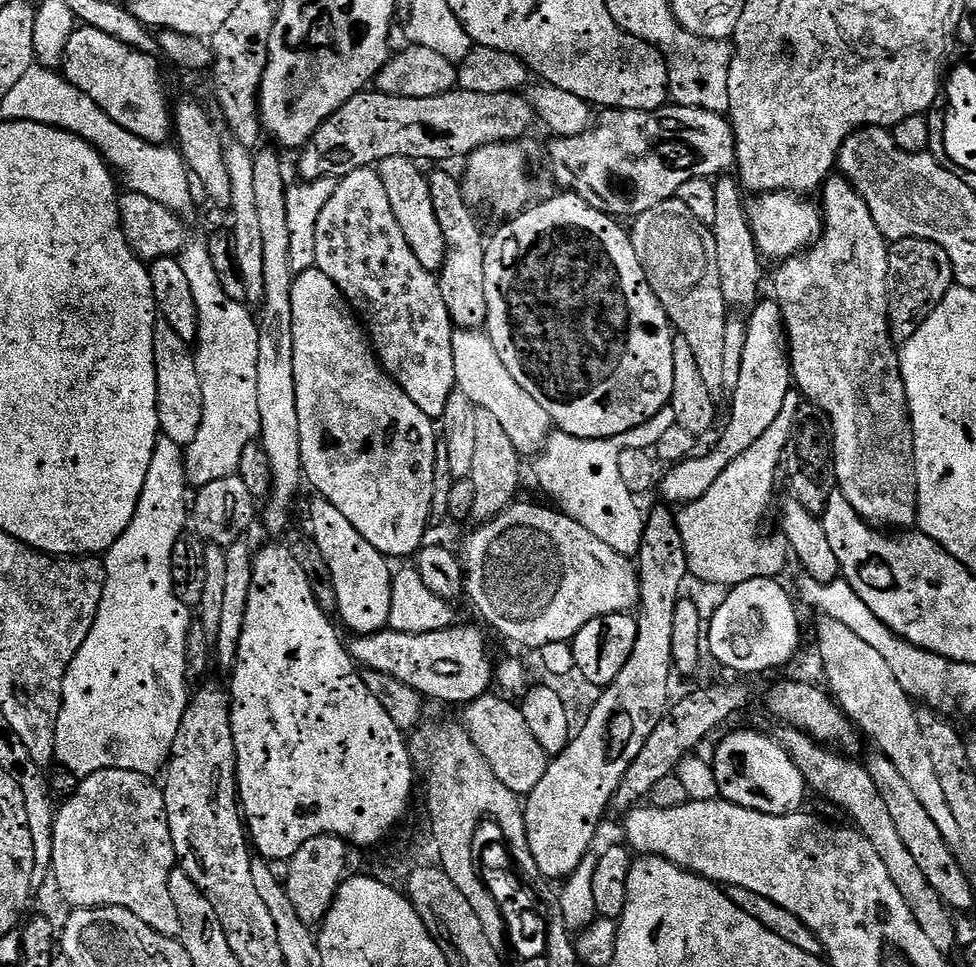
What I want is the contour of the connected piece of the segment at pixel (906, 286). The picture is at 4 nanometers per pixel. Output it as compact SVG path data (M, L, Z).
M922 238L893 240L888 245L888 325L893 340L906 342L938 310L942 298L954 287L952 263L938 246Z

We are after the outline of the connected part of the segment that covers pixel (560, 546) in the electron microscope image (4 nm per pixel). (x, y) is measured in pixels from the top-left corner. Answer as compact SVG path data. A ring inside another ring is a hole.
M513 502L509 504L504 511L491 517L485 523L488 524L485 528L474 529L469 534L468 541L464 544L464 552L462 551L464 590L467 599L472 599L472 604L480 611L481 618L498 635L505 636L506 639L513 640L514 643L521 644L524 648L538 650L550 642L571 641L572 637L578 634L578 630L582 630L582 626L586 626L586 622L590 622L594 618L605 616L606 614L614 614L615 612L631 613L639 605L640 577L637 569L634 567L633 561L629 557L618 554L618 550L610 550L610 546L606 546L606 542L601 542L599 538L594 538L594 534L590 534L590 530L586 530L586 526L574 522L574 518L564 515L563 512L557 510L555 507L539 508L536 504L520 503Z

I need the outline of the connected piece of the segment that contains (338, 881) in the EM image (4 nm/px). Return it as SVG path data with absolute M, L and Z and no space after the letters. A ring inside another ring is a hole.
M315 836L306 841L294 855L289 864L289 878L286 887L291 905L301 921L309 926L323 924L336 892L346 879L349 845L338 836Z

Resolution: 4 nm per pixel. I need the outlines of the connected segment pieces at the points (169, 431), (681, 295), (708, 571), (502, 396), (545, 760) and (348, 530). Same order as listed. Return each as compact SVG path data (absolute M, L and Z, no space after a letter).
M157 319L154 330L154 362L158 386L160 431L171 441L187 446L194 440L203 418L202 382L198 378L193 349L165 320Z
M670 199L646 210L641 216L631 221L630 235L634 254L638 254L638 262L642 262L642 270L662 306L666 310L668 320L673 329L682 338L686 338L690 351L694 354L694 362L698 362L698 371L702 373L702 382L706 382L706 390L720 398L725 395L723 387L725 368L725 335L730 317L730 305L722 294L722 278L718 278L718 254L714 234L709 225L698 222L690 209L678 199Z
M792 388L786 394L782 412L764 435L720 474L704 496L679 509L677 524L686 550L689 575L693 579L696 577L716 586L733 588L754 578L777 579L782 576L788 560L790 564L789 539L783 532L777 533L777 538L770 542L769 552L760 538L760 522L772 502L776 476L783 463L790 431L793 430L794 414L801 403L799 391Z
M456 330L452 333L452 345L457 389L464 392L477 408L485 408L494 414L494 419L506 430L510 442L514 442L517 453L539 453L554 428L550 414L546 414L546 410L542 410L542 406L538 406L538 402L534 402L534 398L530 398L518 382L514 382L502 358L498 358L492 339L480 330Z
M492 695L479 696L478 699L463 705L462 723L474 746L478 746L482 758L486 758L490 770L494 770L498 782L502 782L502 786L524 798L534 790L534 786L538 786L538 782L542 782L542 774L546 774L550 757L531 733L526 718L523 717L521 705L516 702L511 704L508 701L511 699L503 695Z
M316 498L312 504L311 535L316 537L318 550L322 550L322 558L326 558L326 566L330 566L330 574L334 578L334 590L338 590L338 606L336 612L344 619L349 633L369 636L375 632L383 632L388 628L390 618L390 594L392 593L393 569L388 569L389 561L354 526L350 526L346 514L338 510L328 500Z

